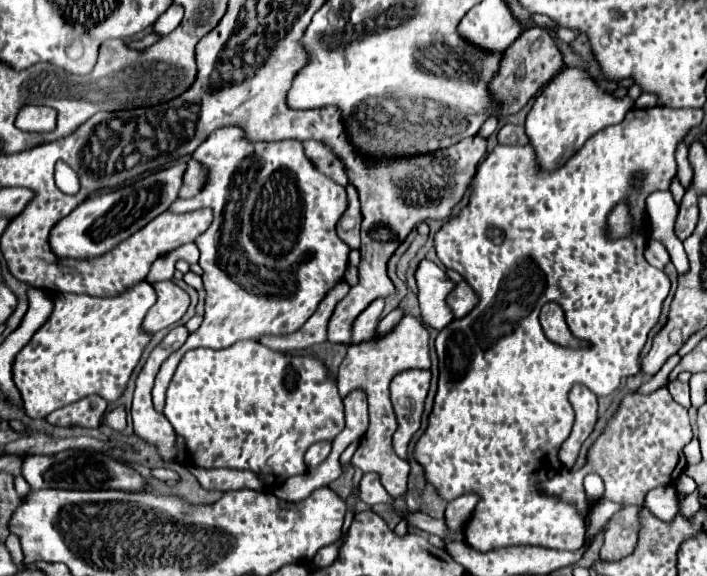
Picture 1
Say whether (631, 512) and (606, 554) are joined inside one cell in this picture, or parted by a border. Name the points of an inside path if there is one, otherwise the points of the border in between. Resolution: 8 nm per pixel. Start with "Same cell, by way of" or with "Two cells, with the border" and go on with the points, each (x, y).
Same cell, by way of (616, 532)

